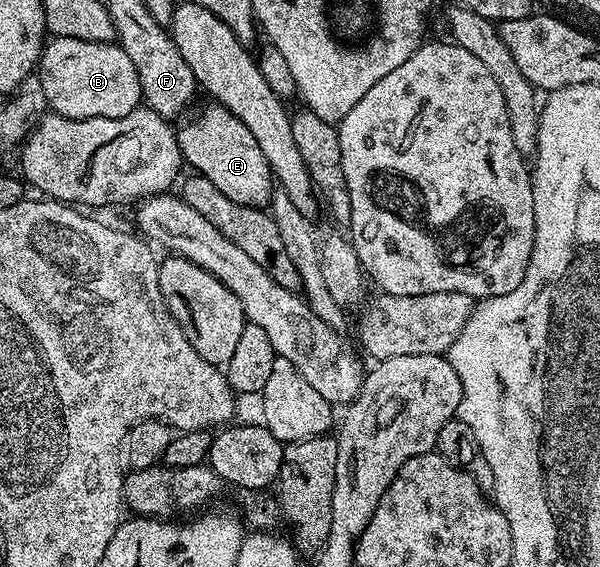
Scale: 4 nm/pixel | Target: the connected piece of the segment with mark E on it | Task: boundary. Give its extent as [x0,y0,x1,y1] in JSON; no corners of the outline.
[176,104,275,207]

